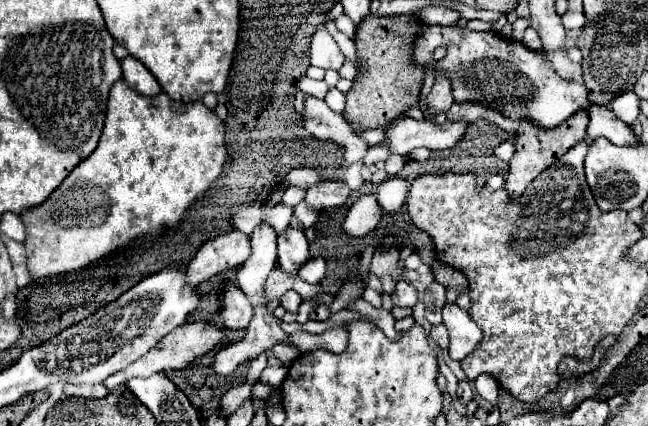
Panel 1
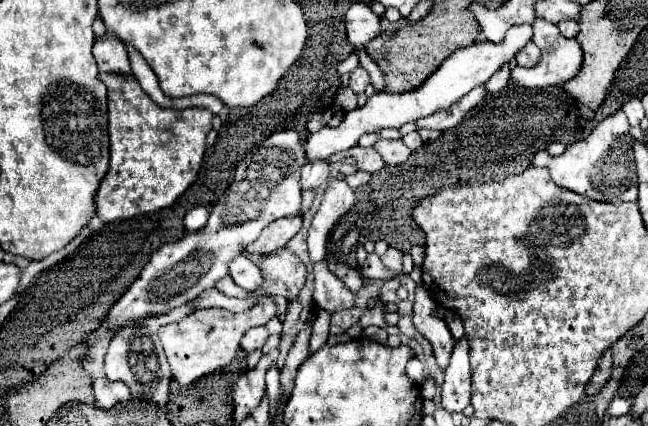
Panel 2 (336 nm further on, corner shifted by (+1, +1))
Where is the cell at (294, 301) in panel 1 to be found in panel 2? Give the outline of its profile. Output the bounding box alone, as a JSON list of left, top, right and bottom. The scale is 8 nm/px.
[230,255,262,291]

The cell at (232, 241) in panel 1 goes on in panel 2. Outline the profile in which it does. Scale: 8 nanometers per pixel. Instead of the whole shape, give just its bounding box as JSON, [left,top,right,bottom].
[246,217,302,255]

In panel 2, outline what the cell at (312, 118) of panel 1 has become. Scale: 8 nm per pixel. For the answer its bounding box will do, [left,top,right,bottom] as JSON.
[374,139,412,165]

